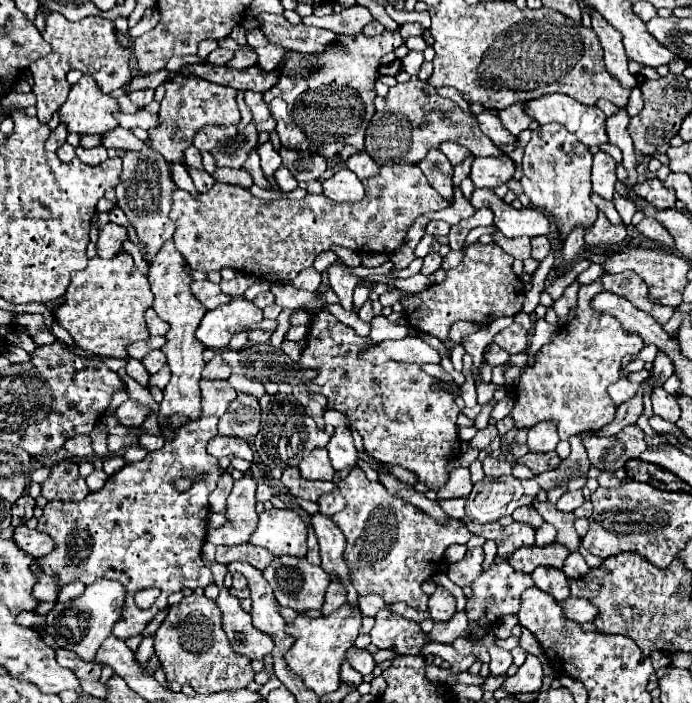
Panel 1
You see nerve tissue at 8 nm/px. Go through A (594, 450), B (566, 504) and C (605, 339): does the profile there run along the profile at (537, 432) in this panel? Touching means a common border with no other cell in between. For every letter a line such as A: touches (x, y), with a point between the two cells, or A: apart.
A: apart
B: apart
C: touches (549, 420)

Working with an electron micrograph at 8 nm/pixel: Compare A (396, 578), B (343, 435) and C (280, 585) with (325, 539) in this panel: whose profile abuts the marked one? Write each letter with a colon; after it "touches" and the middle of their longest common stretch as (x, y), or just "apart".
A: touches (345, 546)
B: apart
C: touches (326, 572)

